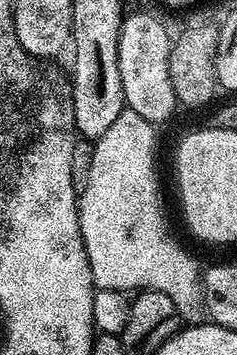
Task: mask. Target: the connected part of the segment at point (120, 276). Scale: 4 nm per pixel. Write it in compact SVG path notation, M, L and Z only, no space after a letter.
M125 108L121 112L121 116L117 116L117 120L113 120L113 124L106 130L105 136L94 139L91 151L93 164L89 164L89 188L82 190L77 198L79 204L79 227L81 228L83 243L87 249L87 259L91 265L91 279L96 290L122 290L124 292L156 290L157 292L165 292L165 296L169 296L169 300L173 300L180 319L184 323L195 324L205 314L203 309L201 266L198 266L177 243L167 242L167 226L163 223L163 210L159 207L159 178L155 175L155 130L156 127L149 120L145 120L145 116L137 116L137 112Z

